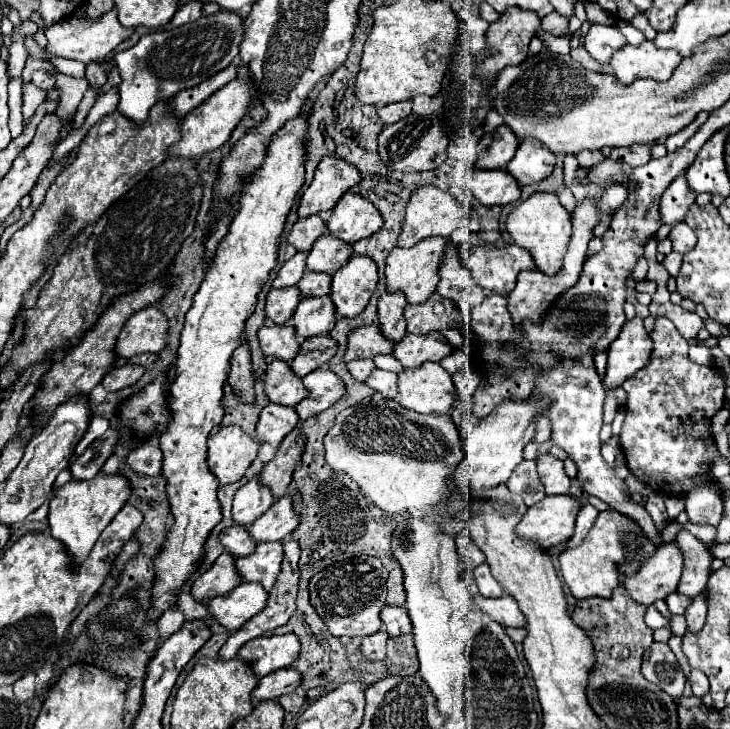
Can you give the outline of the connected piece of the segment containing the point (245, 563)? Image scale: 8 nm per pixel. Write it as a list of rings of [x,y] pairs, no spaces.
[[[282,541],[258,543],[252,555],[236,559],[236,567],[242,575],[242,581],[258,581],[264,585],[266,591],[270,591],[280,573],[282,555]]]

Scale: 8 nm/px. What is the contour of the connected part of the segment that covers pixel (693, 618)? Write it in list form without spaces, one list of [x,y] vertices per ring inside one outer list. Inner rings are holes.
[[[698,595],[694,601],[692,601],[692,605],[686,609],[686,613],[684,613],[684,617],[686,617],[686,623],[688,623],[688,631],[698,631],[698,629],[702,629],[704,627],[704,621],[706,621],[706,601]]]

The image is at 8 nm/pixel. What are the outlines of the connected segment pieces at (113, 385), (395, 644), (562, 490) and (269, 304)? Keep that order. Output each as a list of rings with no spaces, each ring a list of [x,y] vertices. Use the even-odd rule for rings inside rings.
[[[122,365],[122,367],[114,367],[104,379],[102,379],[102,387],[106,391],[120,391],[126,387],[132,387],[144,373],[146,369],[142,365]]]
[[[398,635],[388,639],[386,667],[390,675],[414,675],[418,671],[418,657],[412,635]]]
[[[546,453],[536,459],[538,475],[546,487],[546,495],[568,495],[570,493],[570,479],[564,473],[564,463],[554,455]]]
[[[286,287],[286,289],[272,289],[266,297],[266,317],[274,323],[282,325],[288,319],[292,319],[296,307],[300,303],[300,291],[298,287]]]

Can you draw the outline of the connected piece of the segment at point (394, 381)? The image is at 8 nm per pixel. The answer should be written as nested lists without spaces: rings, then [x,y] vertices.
[[[376,369],[374,375],[370,375],[370,379],[366,381],[366,385],[372,387],[374,391],[382,393],[386,399],[396,399],[396,395],[398,395],[398,377],[390,375],[390,371]]]

